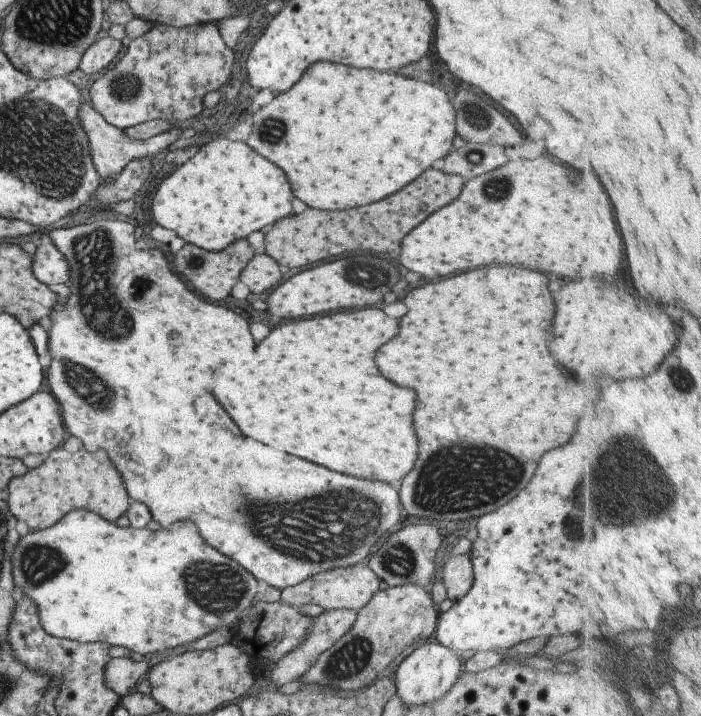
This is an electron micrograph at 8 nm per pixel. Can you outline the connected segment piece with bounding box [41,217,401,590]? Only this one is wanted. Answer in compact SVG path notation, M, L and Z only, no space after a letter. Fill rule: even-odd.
M99 217L97 221L90 224L51 229L41 235L47 235L52 240L55 248L59 250L63 258L66 258L69 270L71 270L69 282L67 282L67 288L69 288L67 300L59 310L51 310L51 313L48 314L49 335L47 336L46 351L51 354L52 360L47 367L47 386L60 406L61 420L65 430L71 436L79 438L87 452L95 452L99 448L107 452L109 460L113 462L113 466L117 468L117 472L123 478L123 486L125 486L129 498L143 502L151 512L151 520L155 520L161 528L167 528L179 520L191 520L199 528L203 540L209 546L217 548L221 554L235 560L256 580L263 580L265 584L279 590L295 586L306 578L323 571L361 563L361 560L367 556L369 548L377 542L381 534L387 532L399 520L401 504L397 500L397 492L385 482L375 482L375 480L371 482L371 480L361 480L361 478L351 478L351 476L345 476L339 472L331 472L323 466L311 464L307 460L301 460L301 458L285 454L285 452L277 452L255 440L245 438L243 434L239 434L237 426L229 420L229 416L221 410L221 406L209 394L209 388L207 388L209 378L183 378L183 374L187 372L187 364L195 366L199 372L203 372L203 368L211 368L215 362L213 356L217 356L215 348L223 348L221 346L223 340L251 340L245 320L241 316L233 314L229 308L215 306L215 304L199 298L197 294L193 294L185 286L185 282L180 277L177 278L178 274L173 274L161 249L153 247L149 250L137 250L133 228L129 223L116 220L114 217ZM105 268L107 268L107 284L103 288L103 270Z

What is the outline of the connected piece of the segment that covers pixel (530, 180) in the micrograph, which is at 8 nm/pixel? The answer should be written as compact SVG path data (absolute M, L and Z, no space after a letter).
M547 156L537 160L507 162L501 168L470 178L461 194L443 208L427 216L401 239L399 264L421 274L425 280L443 278L479 266L511 264L529 270L555 274L561 278L615 276L625 262L625 244L615 218L615 208L595 172L577 172Z

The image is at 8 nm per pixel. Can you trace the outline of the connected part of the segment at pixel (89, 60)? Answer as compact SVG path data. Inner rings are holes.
M109 35L98 38L83 52L78 69L85 74L95 74L103 70L105 66L113 62L113 58L117 56L121 47L121 40L111 38Z

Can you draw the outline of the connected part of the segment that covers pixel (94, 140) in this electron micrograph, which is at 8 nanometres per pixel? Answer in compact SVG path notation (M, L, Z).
M81 100L81 105L78 106L78 119L87 137L93 168L101 179L111 177L113 180L130 160L144 156L155 157L159 153L163 153L172 142L179 138L182 131L179 127L173 125L148 139L140 141L130 139L123 134L122 129L109 124L89 102L83 100Z

